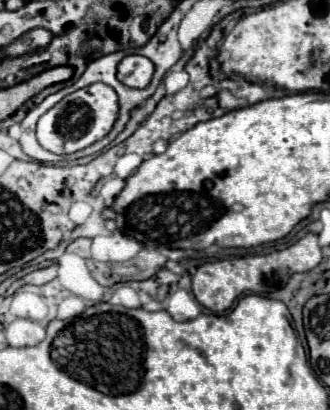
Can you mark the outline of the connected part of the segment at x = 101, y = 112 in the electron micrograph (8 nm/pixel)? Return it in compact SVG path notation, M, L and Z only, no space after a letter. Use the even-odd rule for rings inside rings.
M92 83L84 89L78 89L70 95L66 95L58 105L54 105L48 113L44 113L38 121L36 127L36 135L38 141L44 149L56 153L56 155L64 155L64 153L74 153L80 151L92 143L96 143L98 139L106 137L116 119L118 119L118 95L112 87L106 87L104 83Z

